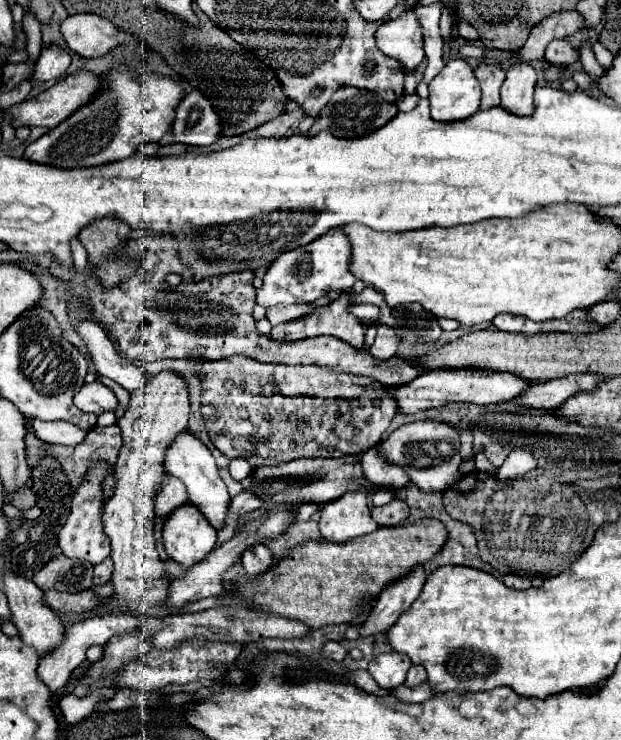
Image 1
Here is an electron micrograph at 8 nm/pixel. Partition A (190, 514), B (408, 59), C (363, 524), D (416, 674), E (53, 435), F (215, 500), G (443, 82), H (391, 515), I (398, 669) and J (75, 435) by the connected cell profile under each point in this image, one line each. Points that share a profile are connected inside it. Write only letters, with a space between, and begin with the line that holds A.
A
B
C
D
E J
F
G
H
I

